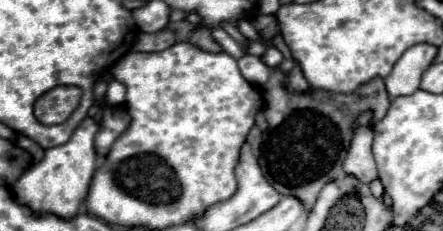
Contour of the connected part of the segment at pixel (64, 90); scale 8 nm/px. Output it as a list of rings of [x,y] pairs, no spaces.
[[[58,86],[38,98],[34,114],[42,124],[60,124],[68,118],[68,86]]]

